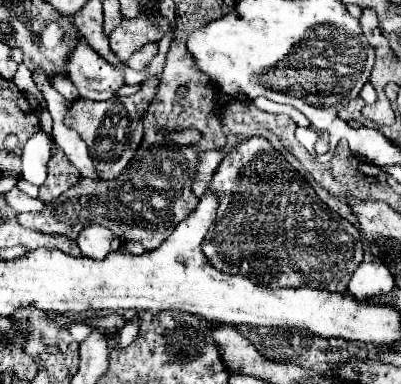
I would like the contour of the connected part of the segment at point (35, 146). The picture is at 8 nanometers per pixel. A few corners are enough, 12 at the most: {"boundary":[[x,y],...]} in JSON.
{"boundary":[[37,131],[23,147],[23,179],[41,185],[51,133]]}

